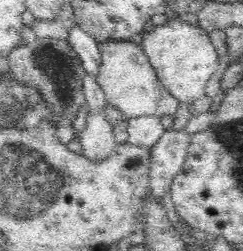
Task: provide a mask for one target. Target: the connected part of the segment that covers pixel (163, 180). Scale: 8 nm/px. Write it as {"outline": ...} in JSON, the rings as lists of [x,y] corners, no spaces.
{"outline":[[[166,129],[157,144],[151,147],[149,184],[153,197],[161,199],[170,191],[171,183],[186,161],[189,136],[185,129]]]}

